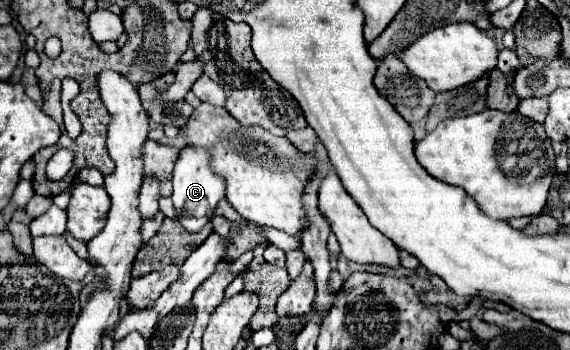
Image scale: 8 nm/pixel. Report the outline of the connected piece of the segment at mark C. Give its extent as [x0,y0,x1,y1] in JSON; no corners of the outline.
[171,145,225,231]

